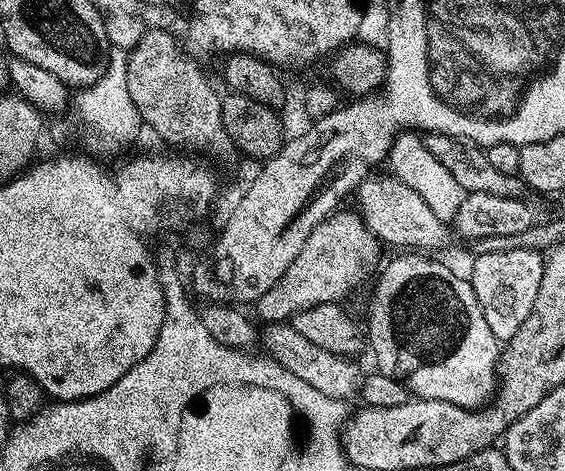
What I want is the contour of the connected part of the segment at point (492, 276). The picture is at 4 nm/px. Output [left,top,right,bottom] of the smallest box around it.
[469,250,544,344]

